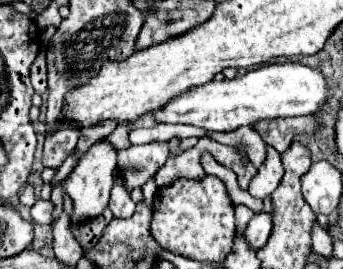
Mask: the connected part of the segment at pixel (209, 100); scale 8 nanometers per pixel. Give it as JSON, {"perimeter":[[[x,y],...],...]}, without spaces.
{"perimeter":[[[292,62],[268,64],[234,80],[212,80],[210,84],[192,88],[156,110],[154,120],[162,124],[192,124],[204,130],[232,132],[240,126],[252,126],[258,120],[314,114],[322,108],[324,94],[326,82],[320,70]]]}

